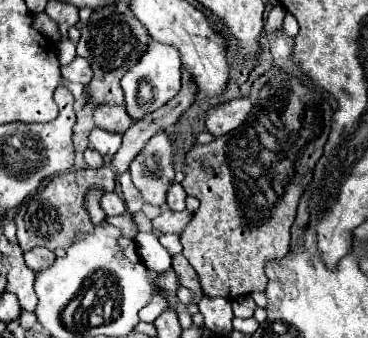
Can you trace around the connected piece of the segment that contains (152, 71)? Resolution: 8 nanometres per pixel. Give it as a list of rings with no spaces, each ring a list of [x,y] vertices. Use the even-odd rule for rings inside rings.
[[[156,39],[148,41],[148,47],[142,53],[142,57],[138,59],[138,63],[132,69],[128,69],[120,81],[124,95],[126,95],[126,109],[132,115],[132,119],[142,119],[142,115],[156,111],[158,107],[162,107],[166,101],[170,101],[180,91],[180,77],[182,77],[180,67],[182,67],[180,53],[174,45],[166,45],[166,43],[160,43]],[[144,85],[150,87],[148,99],[142,99],[142,95],[140,95]]]

